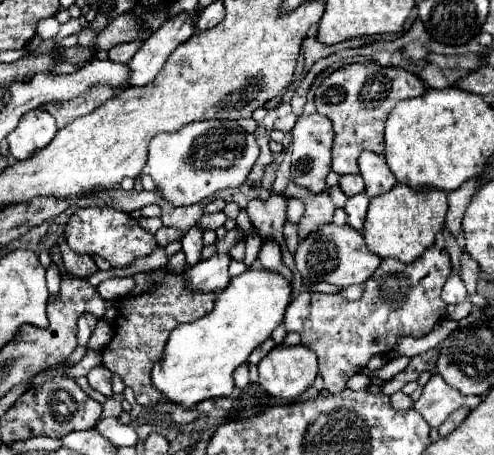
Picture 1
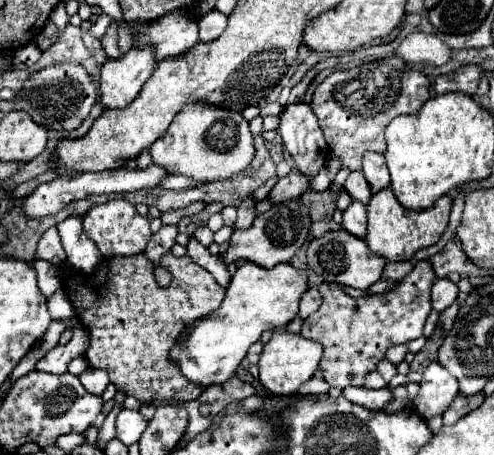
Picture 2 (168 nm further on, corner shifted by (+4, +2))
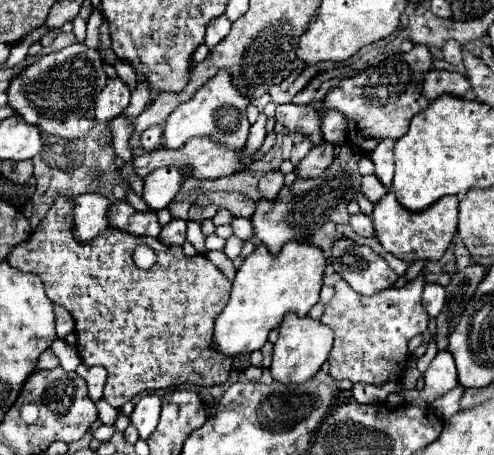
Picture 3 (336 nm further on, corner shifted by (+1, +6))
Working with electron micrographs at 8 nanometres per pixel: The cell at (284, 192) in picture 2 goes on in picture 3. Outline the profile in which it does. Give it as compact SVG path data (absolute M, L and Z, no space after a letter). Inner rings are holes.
M323 140L319 146L311 148L309 154L297 164L297 178L321 176L321 172L325 172L325 168L333 162L333 158L335 158L335 146Z

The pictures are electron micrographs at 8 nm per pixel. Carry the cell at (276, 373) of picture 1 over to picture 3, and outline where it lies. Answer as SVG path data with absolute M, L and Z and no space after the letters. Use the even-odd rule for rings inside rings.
M287 312L283 324L279 326L279 340L275 342L273 350L273 362L271 362L273 378L283 384L301 384L313 378L327 360L333 348L333 338L335 338L333 330L321 324L319 320L311 320L307 316L301 318L295 312Z

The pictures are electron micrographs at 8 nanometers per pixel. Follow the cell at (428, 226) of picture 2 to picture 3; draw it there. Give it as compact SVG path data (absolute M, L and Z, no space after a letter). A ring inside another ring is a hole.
M387 192L375 204L371 216L375 224L375 236L381 242L381 246L399 260L441 260L457 234L457 206L457 196L443 196L441 200L437 200L437 204L425 208L425 212L409 212L401 208L401 204L397 204L393 192Z

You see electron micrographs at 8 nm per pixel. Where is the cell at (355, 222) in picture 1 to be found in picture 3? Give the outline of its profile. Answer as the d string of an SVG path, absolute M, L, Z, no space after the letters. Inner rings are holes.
M359 212L359 214L353 214L349 224L353 226L355 234L359 234L359 236L367 236L367 238L375 236L375 230L373 230L373 222L371 222L371 218L369 218L369 216L365 216L363 212Z

